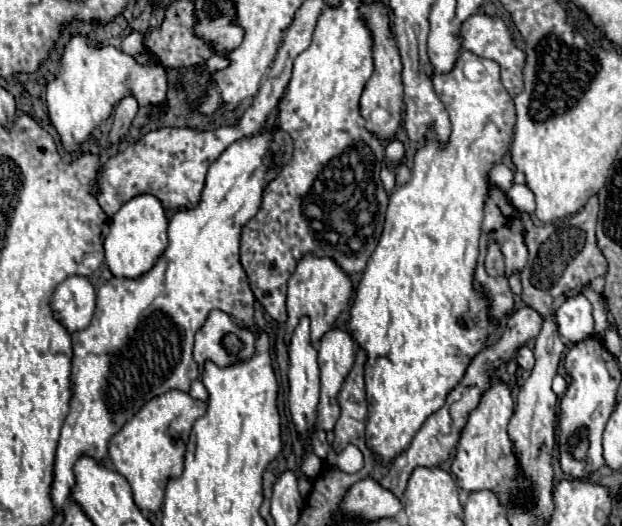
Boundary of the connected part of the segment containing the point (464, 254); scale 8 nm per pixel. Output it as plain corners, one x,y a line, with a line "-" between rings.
460,51
456,67
450,73
434,75
432,81
452,121
450,141
440,149
430,131
426,145
416,151
410,181
390,195
384,233
356,287
347,327
354,343
366,351
364,383
370,411
366,445
382,465
392,463
410,447
422,423
446,403
448,393
462,381
466,367
484,349
492,331
488,301
474,291
472,275
478,259
488,171
510,149
516,125
514,101
500,81
498,63
470,51

